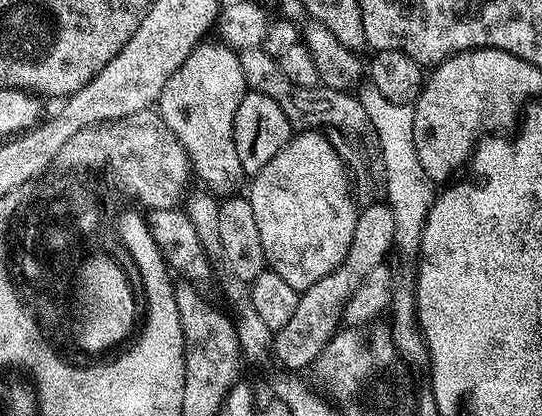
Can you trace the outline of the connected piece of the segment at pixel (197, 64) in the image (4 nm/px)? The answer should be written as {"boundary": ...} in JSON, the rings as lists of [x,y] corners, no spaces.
{"boundary":[[[210,42],[199,43],[184,65],[168,77],[156,110],[177,137],[179,145],[186,150],[189,170],[198,174],[203,183],[201,186],[215,197],[230,197],[244,180],[240,157],[236,154],[234,122],[236,109],[240,109],[240,101],[248,88],[239,52]]]}

